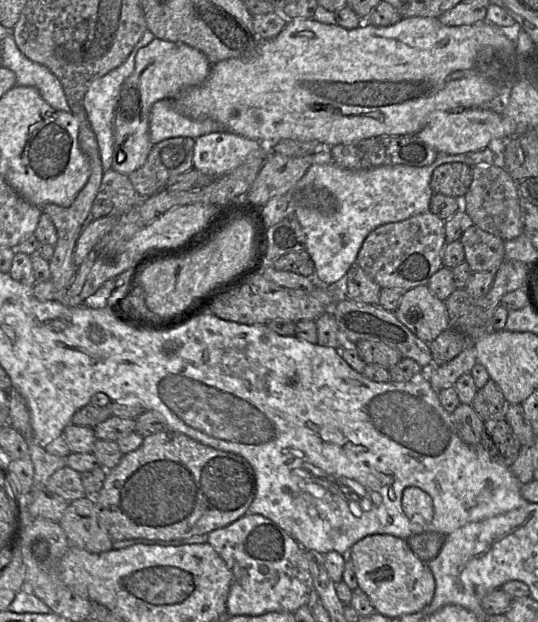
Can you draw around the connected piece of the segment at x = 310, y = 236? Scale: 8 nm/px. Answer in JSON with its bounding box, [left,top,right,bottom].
[291,154,469,285]

